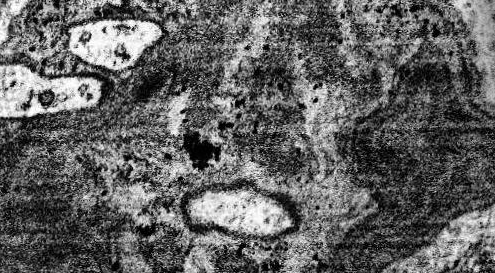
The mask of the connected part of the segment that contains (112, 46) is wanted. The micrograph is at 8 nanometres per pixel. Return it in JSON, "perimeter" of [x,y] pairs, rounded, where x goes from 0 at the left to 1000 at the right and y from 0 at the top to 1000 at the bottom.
{"perimeter":[[[200,66],[200,73],[180,73],[164,88],[147,88],[135,110],[139,147],[135,147],[135,183],[196,249],[212,249],[220,264],[248,264],[257,249],[269,249],[289,227],[293,198],[301,198],[321,147],[333,132],[333,110],[321,81],[313,73],[289,73],[289,66]]]}

